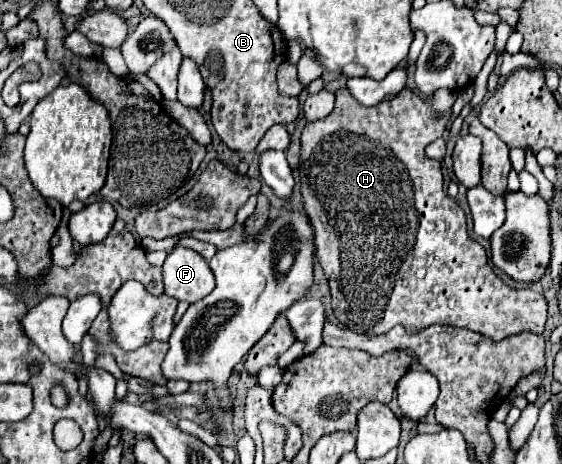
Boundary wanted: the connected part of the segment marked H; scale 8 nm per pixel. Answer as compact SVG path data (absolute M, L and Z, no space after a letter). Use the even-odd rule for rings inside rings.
M340 89L340 91L336 91L334 111L322 121L306 125L304 131L302 131L298 173L300 173L300 191L302 191L302 197L304 197L304 209L310 217L310 221L312 221L314 235L316 235L316 247L318 247L316 253L318 253L320 265L324 269L324 275L330 283L334 315L338 317L338 321L342 325L346 325L354 333L380 335L380 333L388 333L394 325L402 325L406 329L416 329L416 331L426 329L430 325L452 325L452 327L464 327L464 329L470 329L470 331L478 331L478 333L490 337L492 341L502 341L502 339L516 335L516 333L522 333L522 331L532 331L532 333L538 333L538 335L542 335L542 331L544 331L544 323L546 323L546 299L544 299L544 295L536 293L532 289L508 287L492 271L492 267L488 265L486 249L478 241L474 241L466 231L464 211L442 189L444 185L442 185L440 163L434 161L434 159L428 159L424 155L424 147L428 143L436 141L438 137L442 137L442 133L448 125L448 117L450 117L450 109L452 109L454 101L456 101L456 93L450 93L448 89L440 89L428 103L424 99L420 99L418 95L414 95L410 89L402 89L396 95L396 101L382 101L374 107L364 107L356 99L352 99L348 89ZM434 113L444 113L444 117L434 121L432 119Z

